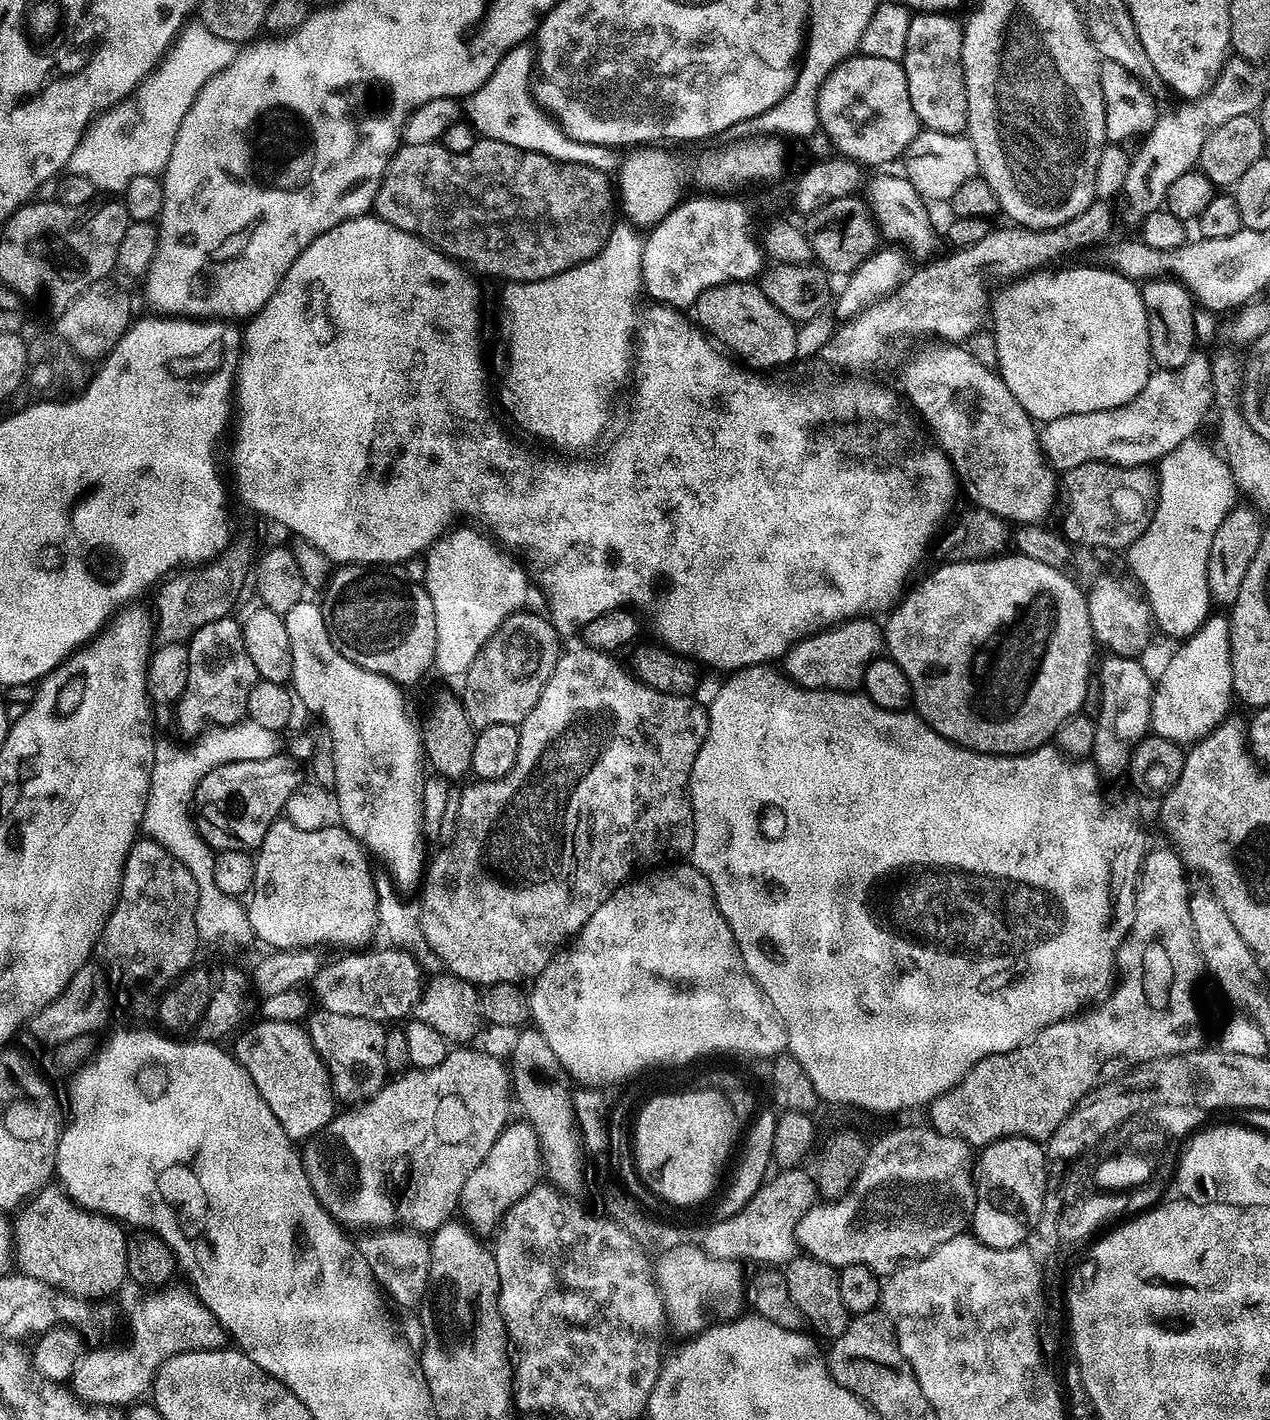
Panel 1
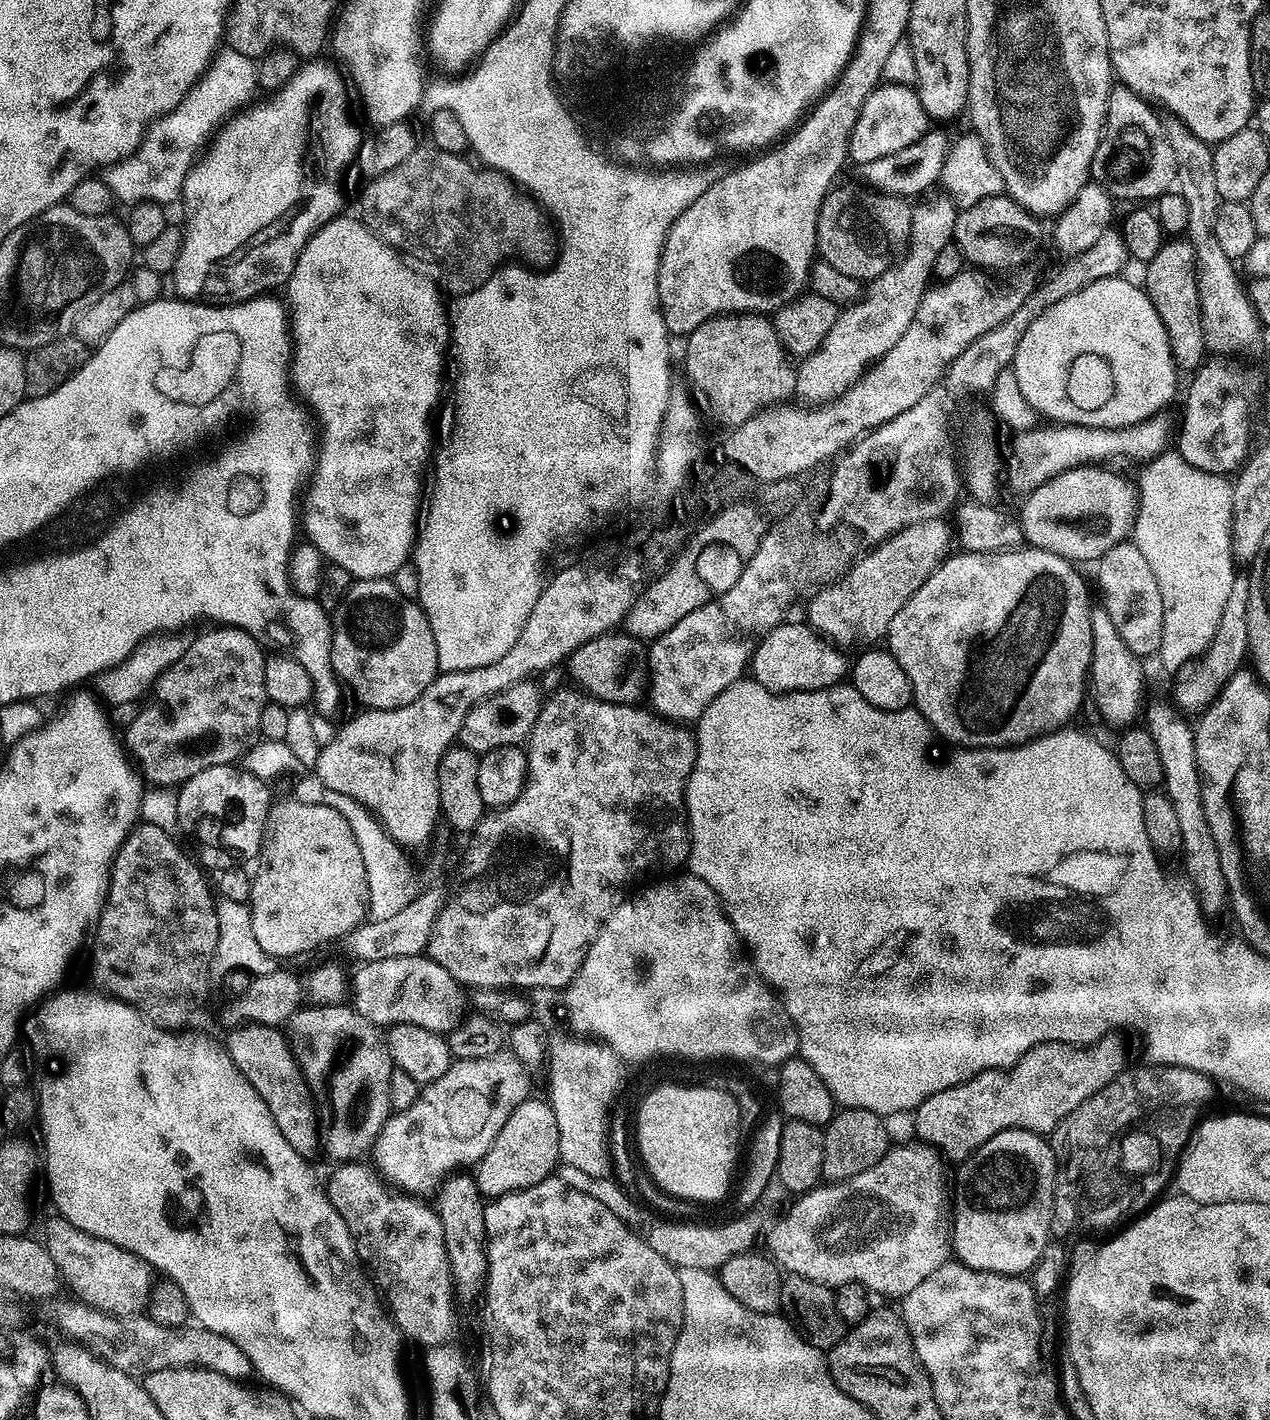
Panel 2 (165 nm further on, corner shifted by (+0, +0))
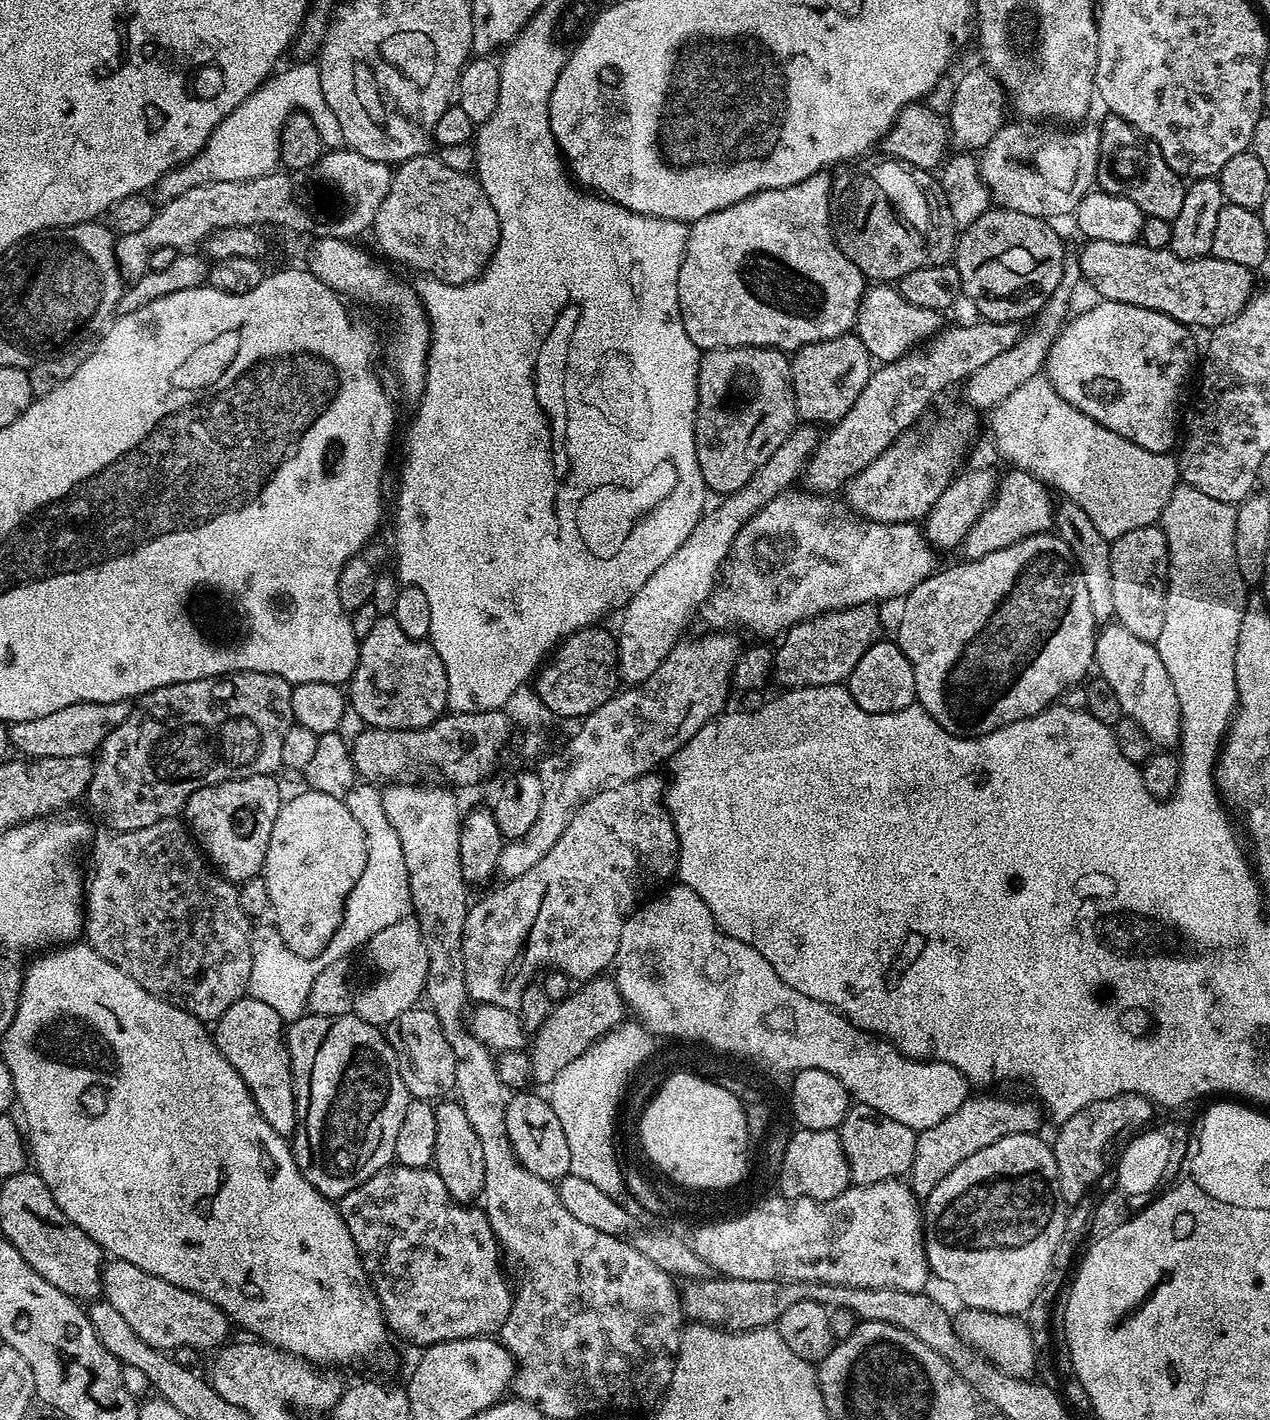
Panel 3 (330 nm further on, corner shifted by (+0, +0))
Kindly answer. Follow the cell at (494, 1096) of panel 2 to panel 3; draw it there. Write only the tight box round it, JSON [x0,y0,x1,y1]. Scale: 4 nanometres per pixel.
[530,974,626,1085]

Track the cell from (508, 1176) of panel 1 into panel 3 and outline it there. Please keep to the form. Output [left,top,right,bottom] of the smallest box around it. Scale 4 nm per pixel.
[506,1090,570,1182]

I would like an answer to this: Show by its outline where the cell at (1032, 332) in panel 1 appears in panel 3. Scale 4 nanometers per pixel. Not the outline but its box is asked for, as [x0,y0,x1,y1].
[1046,299,1192,452]

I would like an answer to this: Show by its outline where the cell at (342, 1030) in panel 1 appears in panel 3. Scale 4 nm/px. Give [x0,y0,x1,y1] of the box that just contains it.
[286,1014,410,1202]

